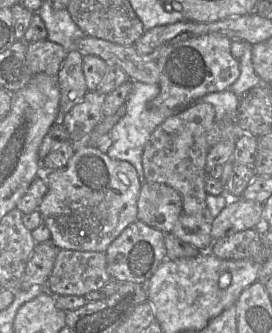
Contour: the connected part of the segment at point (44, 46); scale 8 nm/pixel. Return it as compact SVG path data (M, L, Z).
M48 40L26 44L26 63L32 74L56 76L66 58L67 50Z

